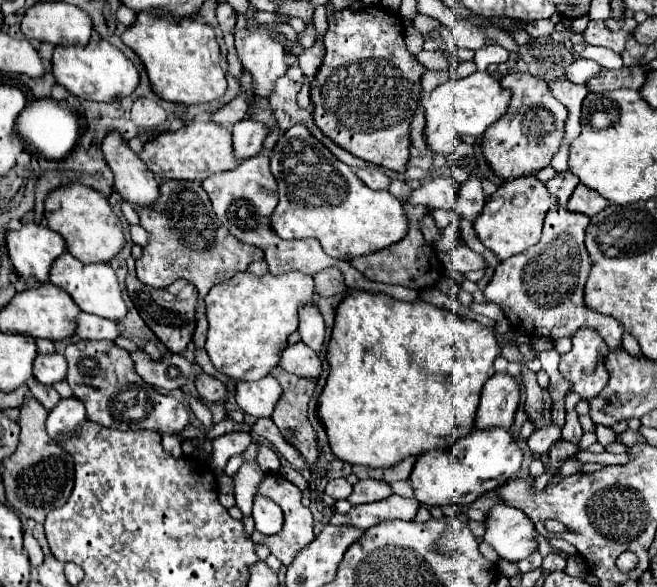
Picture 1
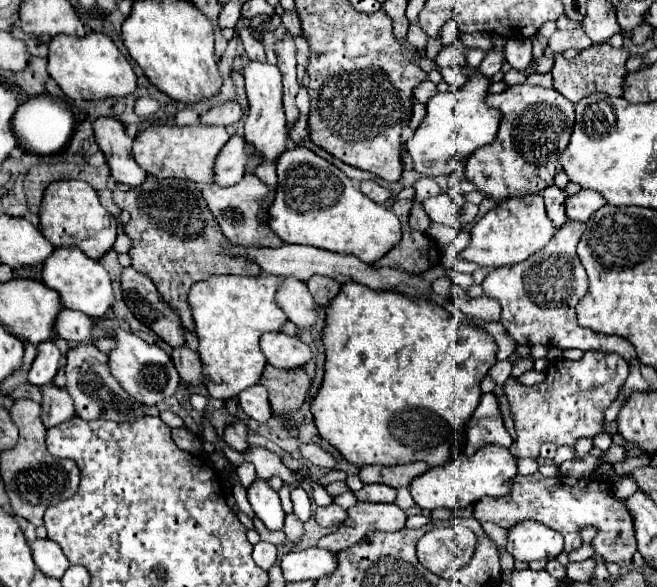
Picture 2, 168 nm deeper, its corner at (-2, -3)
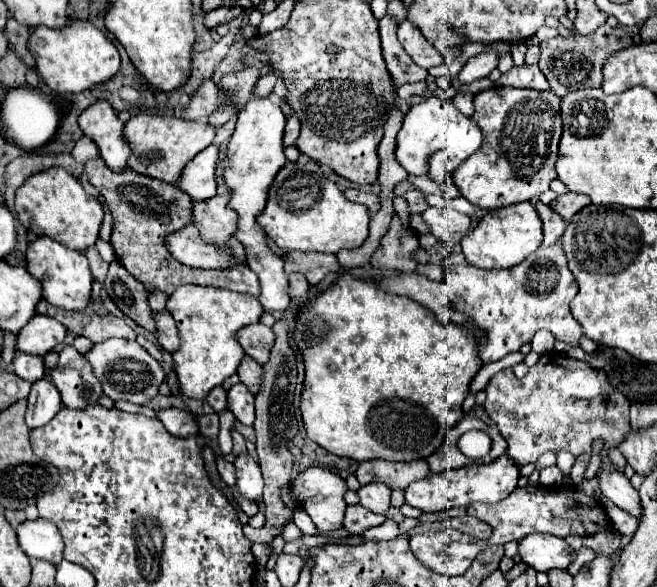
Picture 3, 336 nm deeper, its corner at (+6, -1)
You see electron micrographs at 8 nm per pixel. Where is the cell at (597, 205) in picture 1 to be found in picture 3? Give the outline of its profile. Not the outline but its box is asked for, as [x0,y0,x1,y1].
[550,192,590,220]

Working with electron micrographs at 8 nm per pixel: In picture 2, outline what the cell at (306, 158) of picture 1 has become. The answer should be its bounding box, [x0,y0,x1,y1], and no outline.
[270,146,402,262]

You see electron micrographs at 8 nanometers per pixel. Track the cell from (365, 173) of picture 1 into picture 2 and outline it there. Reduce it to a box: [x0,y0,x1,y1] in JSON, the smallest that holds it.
[360,180,392,204]

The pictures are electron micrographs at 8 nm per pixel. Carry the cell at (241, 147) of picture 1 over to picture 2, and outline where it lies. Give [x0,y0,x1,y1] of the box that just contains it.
[216,134,248,184]

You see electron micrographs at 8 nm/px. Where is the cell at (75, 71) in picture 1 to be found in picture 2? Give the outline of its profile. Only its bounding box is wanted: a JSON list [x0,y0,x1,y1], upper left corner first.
[48,32,136,100]

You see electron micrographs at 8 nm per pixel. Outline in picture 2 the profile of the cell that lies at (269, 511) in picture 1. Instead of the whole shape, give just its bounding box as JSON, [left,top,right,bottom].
[248,480,284,530]

